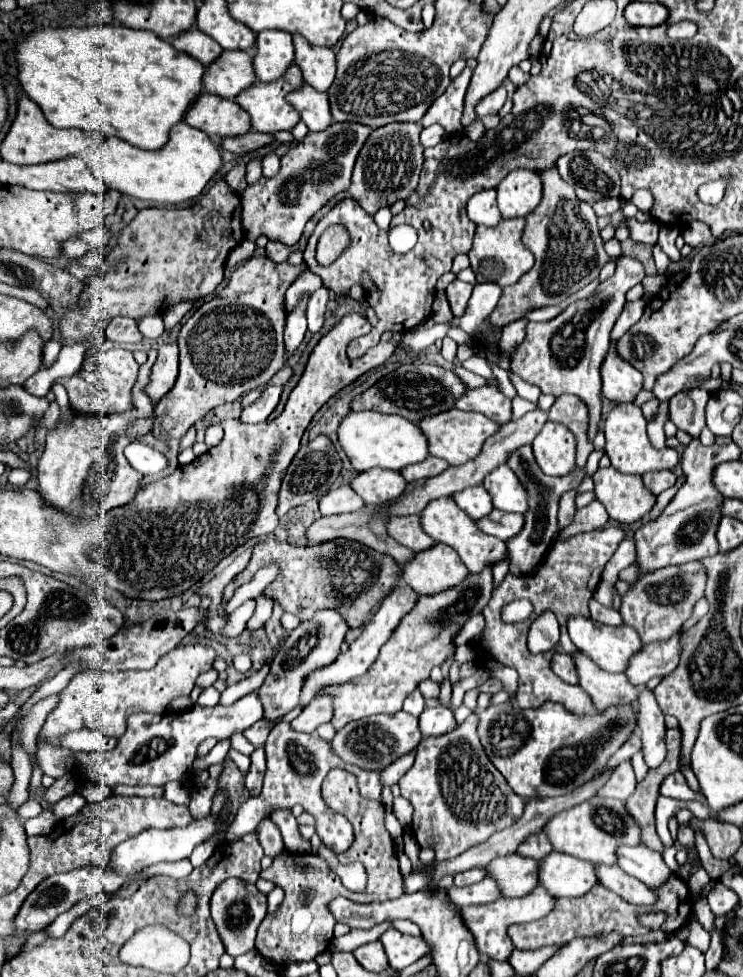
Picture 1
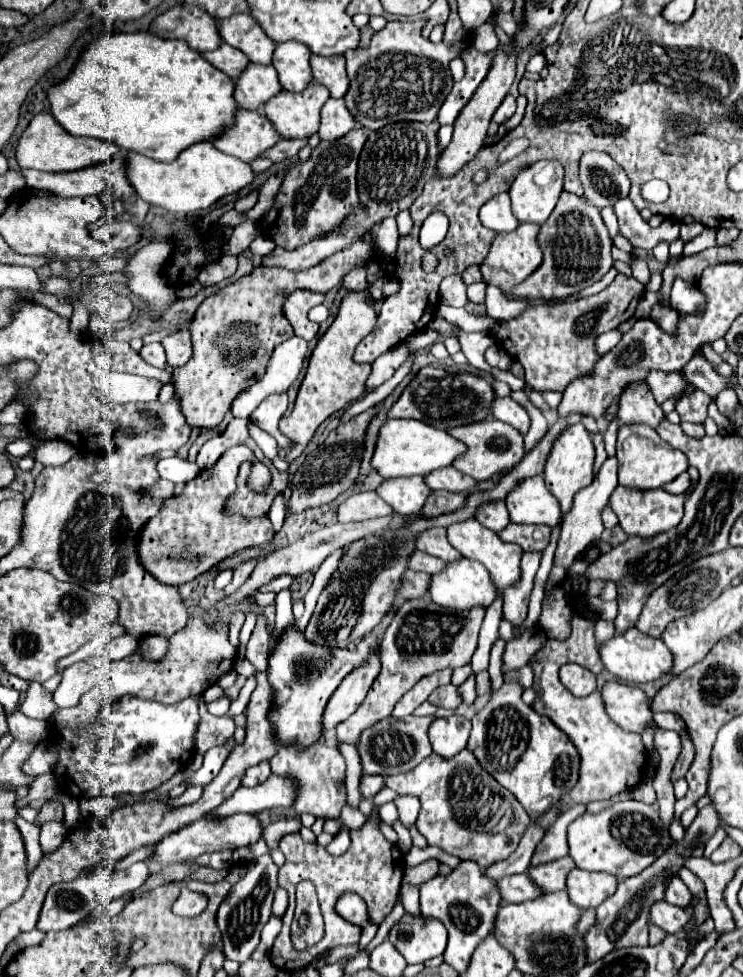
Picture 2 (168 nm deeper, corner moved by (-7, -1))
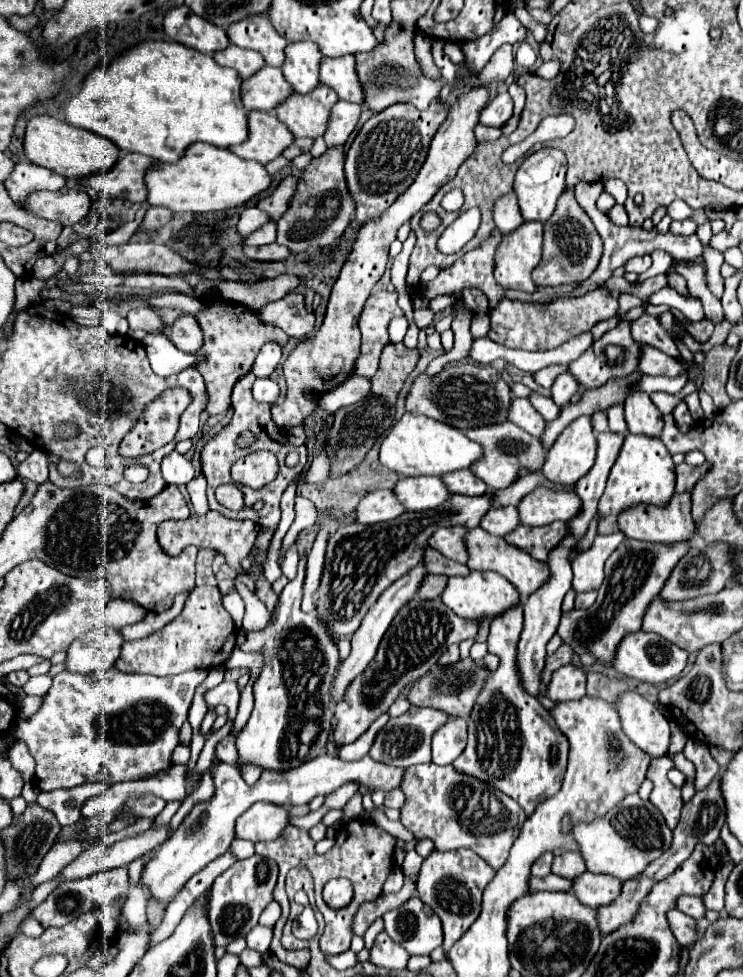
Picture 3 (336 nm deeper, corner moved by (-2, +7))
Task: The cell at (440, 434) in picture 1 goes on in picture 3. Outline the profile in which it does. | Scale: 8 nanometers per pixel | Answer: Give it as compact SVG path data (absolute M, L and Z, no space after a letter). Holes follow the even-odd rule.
M512 422L474 428L474 430L468 430L466 434L484 448L484 460L480 460L480 464L474 464L472 472L478 478L482 478L490 490L504 490L512 486L518 480L518 472L522 468L526 468L528 472L540 472L544 466L546 450L540 444L540 440L536 440L534 436L528 436L528 432L524 432Z

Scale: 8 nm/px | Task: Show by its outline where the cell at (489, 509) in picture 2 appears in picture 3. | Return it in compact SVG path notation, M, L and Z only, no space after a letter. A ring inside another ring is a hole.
M492 508L484 514L480 522L480 528L484 528L488 534L494 536L506 536L518 526L520 526L520 518L516 508Z

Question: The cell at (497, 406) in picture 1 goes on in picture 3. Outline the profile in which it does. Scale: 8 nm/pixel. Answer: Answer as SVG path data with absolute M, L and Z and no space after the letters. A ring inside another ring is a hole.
M512 398L510 406L510 422L518 424L524 432L532 434L534 438L542 438L546 420L540 416L540 412L524 398Z

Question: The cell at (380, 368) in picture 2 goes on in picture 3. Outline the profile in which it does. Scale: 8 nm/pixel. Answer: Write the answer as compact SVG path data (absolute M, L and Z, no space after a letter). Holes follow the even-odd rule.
M350 376L342 386L326 392L322 396L322 400L318 402L318 406L328 412L328 414L334 414L338 408L342 406L350 406L354 402L360 402L366 394L368 394L368 384L370 380L368 378L362 378L362 376Z

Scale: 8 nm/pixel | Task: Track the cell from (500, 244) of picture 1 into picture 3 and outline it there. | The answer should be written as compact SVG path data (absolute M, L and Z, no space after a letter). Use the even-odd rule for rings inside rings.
M524 222L516 232L504 236L496 252L494 270L500 286L528 294L536 292L536 284L530 274L542 258L542 230L544 224L540 222Z

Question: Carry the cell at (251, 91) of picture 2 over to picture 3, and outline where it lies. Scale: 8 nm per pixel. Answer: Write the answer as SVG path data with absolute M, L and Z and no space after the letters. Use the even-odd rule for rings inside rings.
M264 66L256 76L252 76L252 80L242 84L242 100L248 112L272 112L292 94L294 88L284 80L282 70L272 66Z

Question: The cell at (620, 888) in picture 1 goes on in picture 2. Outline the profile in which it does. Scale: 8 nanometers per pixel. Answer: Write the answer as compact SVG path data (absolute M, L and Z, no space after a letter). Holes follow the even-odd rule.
M657 900L651 904L649 922L661 926L669 934L681 934L687 920L689 920L689 912L685 908L679 908L665 900Z

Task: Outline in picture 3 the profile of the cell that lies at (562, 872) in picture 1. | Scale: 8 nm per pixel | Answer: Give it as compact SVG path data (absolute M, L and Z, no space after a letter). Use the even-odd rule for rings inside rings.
M586 872L584 876L576 878L576 884L572 886L572 890L582 904L600 908L600 906L612 904L620 896L622 882L612 876L600 876L600 874Z

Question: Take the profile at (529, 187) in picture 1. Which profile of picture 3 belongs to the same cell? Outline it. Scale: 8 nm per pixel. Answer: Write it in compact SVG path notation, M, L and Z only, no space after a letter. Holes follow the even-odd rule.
M542 148L542 150L530 154L522 162L522 166L516 174L516 180L514 180L514 192L518 196L524 220L546 222L554 214L556 200L566 190L564 176L566 176L566 156L556 148Z

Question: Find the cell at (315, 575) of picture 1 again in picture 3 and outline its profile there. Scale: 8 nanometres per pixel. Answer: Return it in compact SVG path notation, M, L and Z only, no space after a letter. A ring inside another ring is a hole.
M430 574L428 580L424 580L424 584L420 586L418 598L422 598L422 600L440 598L446 584L448 584L448 576L434 576L434 574Z

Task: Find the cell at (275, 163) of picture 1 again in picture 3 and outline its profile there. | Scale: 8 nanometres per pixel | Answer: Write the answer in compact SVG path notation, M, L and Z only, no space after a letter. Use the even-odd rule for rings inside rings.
M288 176L268 198L264 198L264 200L258 202L258 208L262 208L264 212L268 212L272 220L278 220L282 216L282 212L288 210L288 204L290 204L290 200L294 196L296 184L298 184L296 176Z

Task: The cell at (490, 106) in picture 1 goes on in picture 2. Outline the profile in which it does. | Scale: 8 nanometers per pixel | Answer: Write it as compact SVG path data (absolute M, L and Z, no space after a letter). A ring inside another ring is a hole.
M507 94L505 100L501 102L501 106L495 110L495 114L493 114L493 122L503 124L507 118L513 116L513 112L515 112L515 98L513 98L511 94Z

